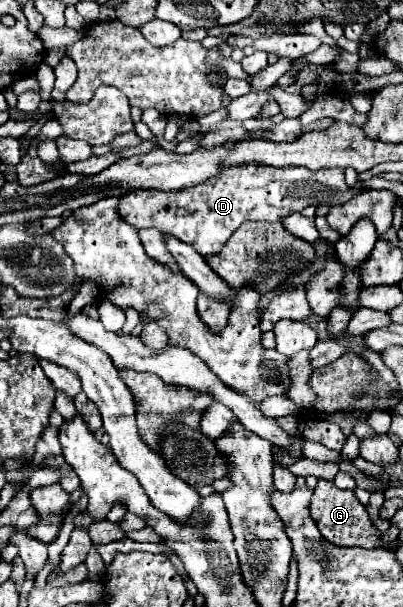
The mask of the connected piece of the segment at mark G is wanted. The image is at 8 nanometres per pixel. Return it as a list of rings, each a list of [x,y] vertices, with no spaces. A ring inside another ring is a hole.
[[[318,479],[314,497],[310,503],[310,515],[316,521],[324,539],[340,547],[382,547],[382,535],[374,529],[364,505],[350,489],[338,489],[332,481]]]

